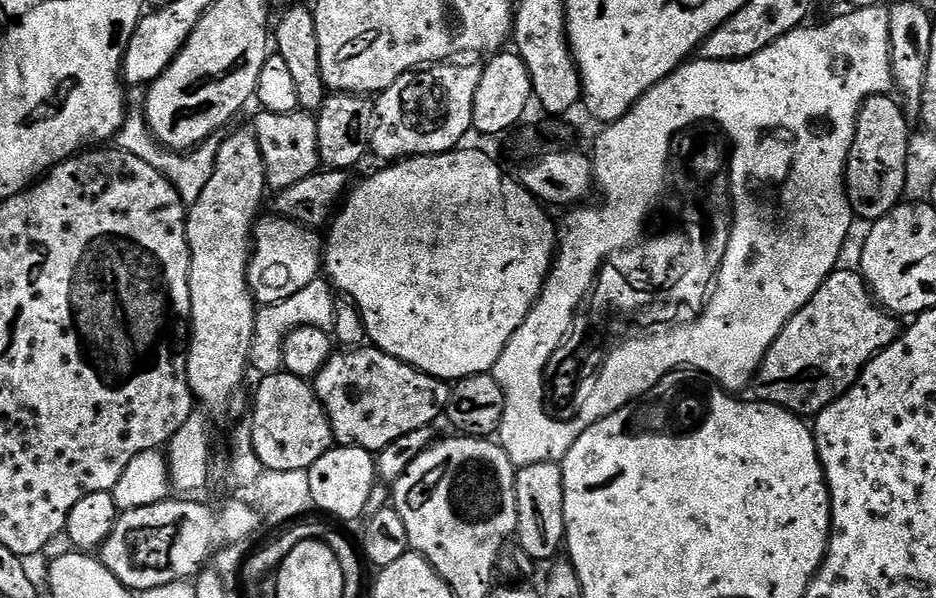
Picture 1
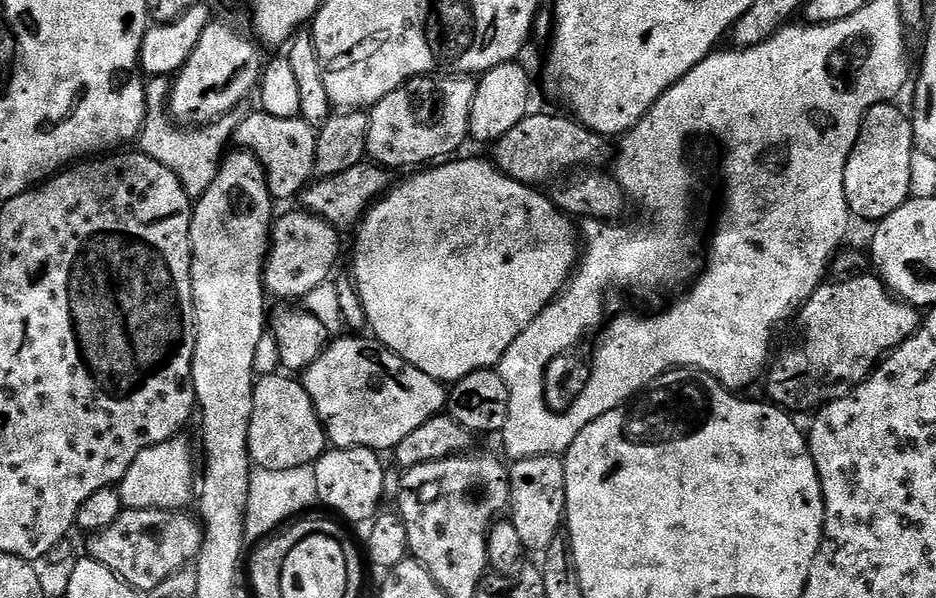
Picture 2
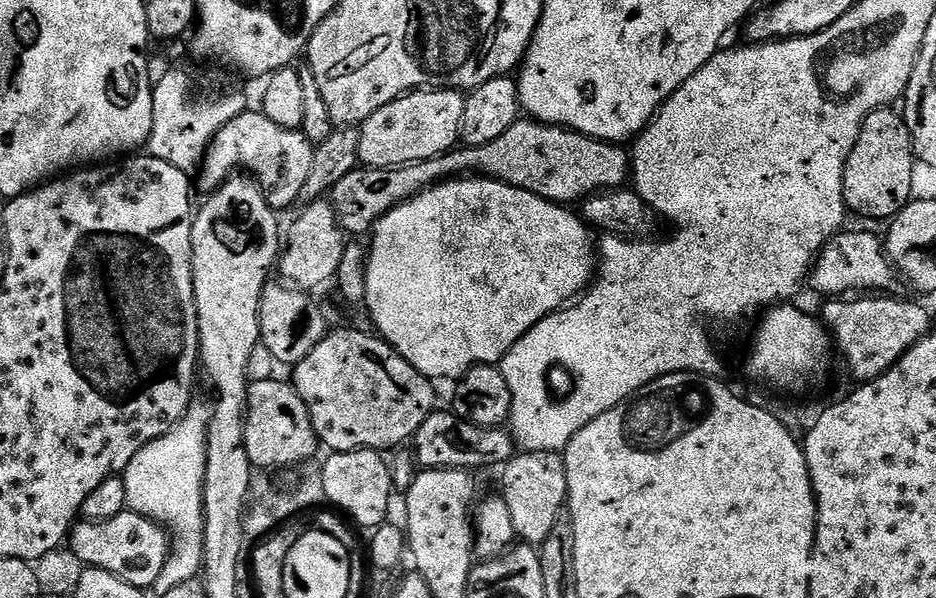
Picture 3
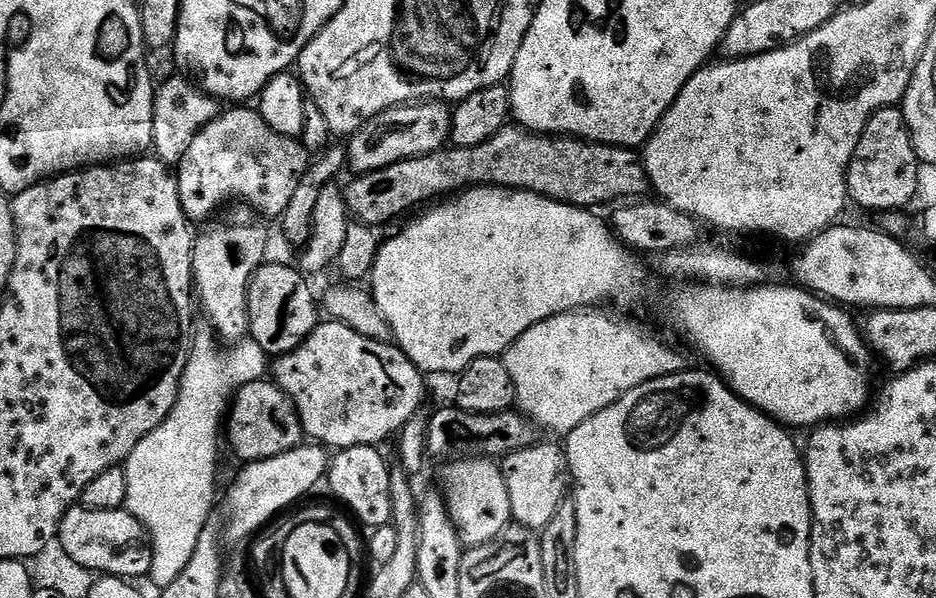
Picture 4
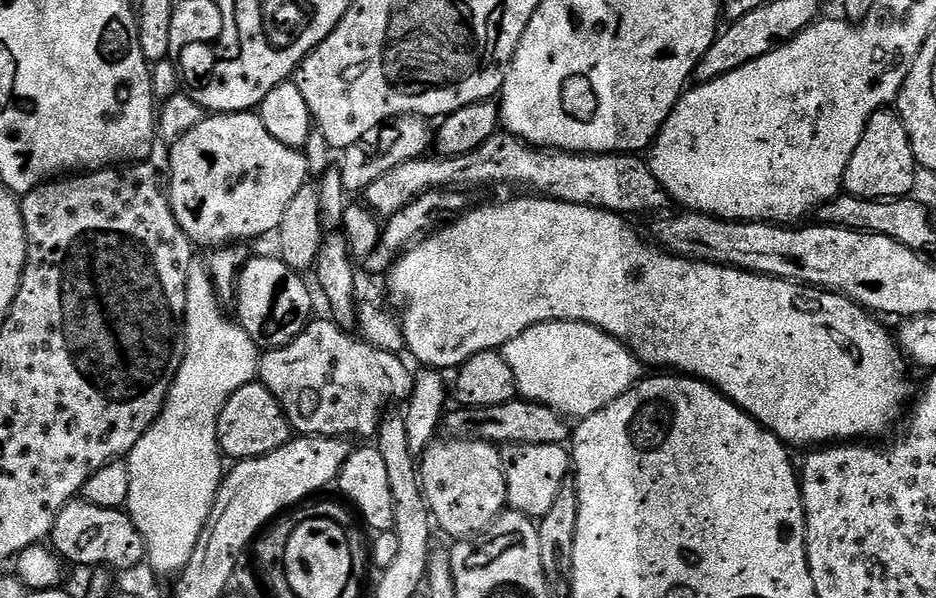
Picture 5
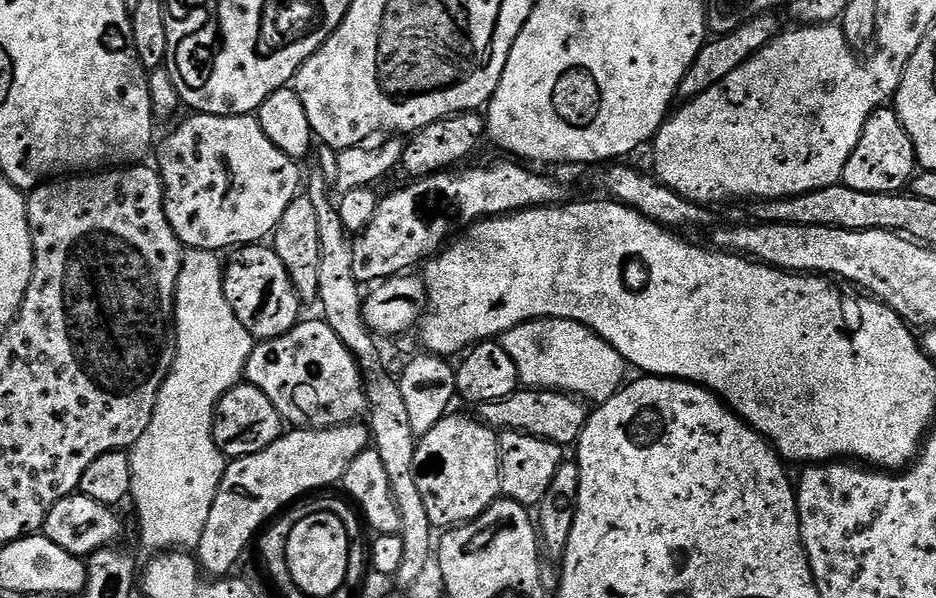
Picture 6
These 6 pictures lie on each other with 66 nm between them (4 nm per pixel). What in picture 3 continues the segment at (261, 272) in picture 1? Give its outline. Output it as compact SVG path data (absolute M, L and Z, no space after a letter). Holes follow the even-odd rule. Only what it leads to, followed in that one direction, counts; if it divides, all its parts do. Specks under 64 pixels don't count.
M329 199L309 201L300 216L286 232L286 243L278 260L278 272L287 283L303 291L313 291L327 281L333 281L347 246L346 234Z

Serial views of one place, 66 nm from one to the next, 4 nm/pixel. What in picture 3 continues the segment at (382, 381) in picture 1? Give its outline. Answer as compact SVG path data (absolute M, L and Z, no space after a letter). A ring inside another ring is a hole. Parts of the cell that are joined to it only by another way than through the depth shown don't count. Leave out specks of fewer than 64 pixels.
M352 328L329 331L322 342L291 369L290 382L306 404L317 441L323 447L325 444L329 453L353 452L359 448L370 448L379 453L383 453L384 448L399 449L411 441L418 426L422 426L428 415L438 408L433 381L414 370L414 366L410 366L410 362L399 356L379 335L369 332L355 332Z

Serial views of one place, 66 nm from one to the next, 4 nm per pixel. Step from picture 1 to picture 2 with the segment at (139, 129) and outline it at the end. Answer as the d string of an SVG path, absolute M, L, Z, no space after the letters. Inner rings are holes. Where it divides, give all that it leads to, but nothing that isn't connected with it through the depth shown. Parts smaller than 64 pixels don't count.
M155 76L149 79L145 85L147 94L147 114L138 137L138 148L161 162L167 169L172 170L175 176L182 182L183 188L193 200L200 199L202 194L210 188L210 183L220 172L220 161L224 153L236 135L238 126L250 118L254 111L254 104L250 98L243 99L234 106L233 110L220 116L214 123L183 128L177 126L168 115L167 102L171 92L171 79L167 76Z

